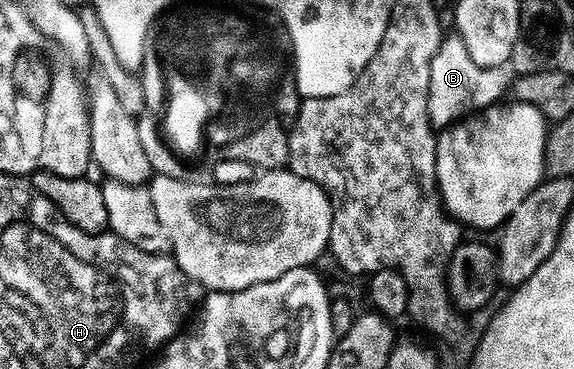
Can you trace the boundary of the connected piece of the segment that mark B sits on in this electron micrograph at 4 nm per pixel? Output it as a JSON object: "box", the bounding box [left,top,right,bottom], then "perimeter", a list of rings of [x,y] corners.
{"box":[428,35,510,127],"perimeter":[[[457,35],[445,36],[430,63],[430,95],[428,114],[433,127],[453,125],[461,117],[471,117],[481,109],[497,104],[510,89],[510,77],[503,68],[479,66],[470,59],[466,44]]]}

